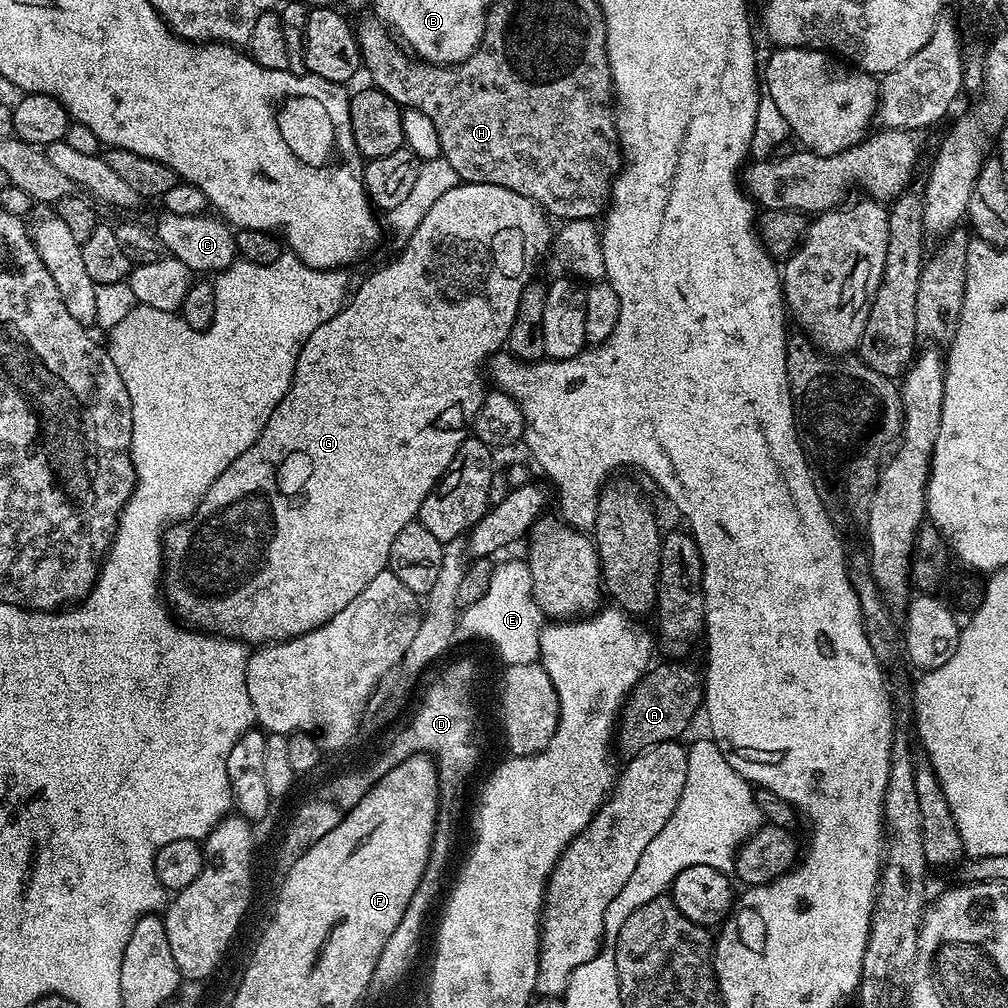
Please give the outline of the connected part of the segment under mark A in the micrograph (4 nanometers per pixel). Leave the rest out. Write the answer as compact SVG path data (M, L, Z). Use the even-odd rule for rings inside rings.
M672 662L661 668L653 667L632 688L632 693L620 709L618 727L614 733L615 743L629 757L650 750L667 740L679 741L680 735L692 724L692 719L702 708L702 676L688 662Z

